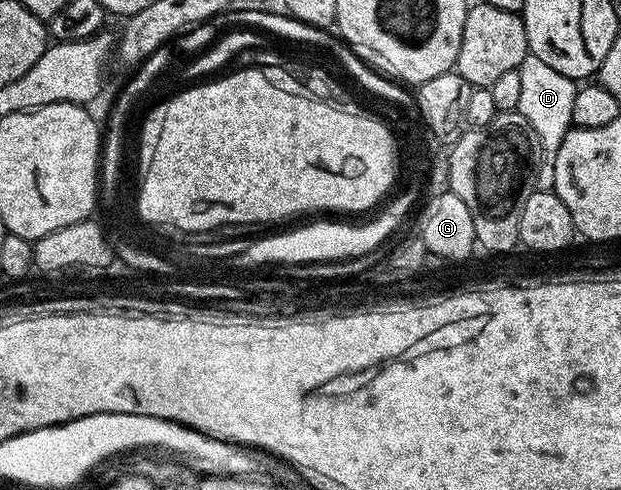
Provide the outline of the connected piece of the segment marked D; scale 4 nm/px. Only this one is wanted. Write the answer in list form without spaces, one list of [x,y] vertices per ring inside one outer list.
[[[528,55],[518,68],[521,75],[521,103],[518,112],[529,119],[529,127],[539,140],[539,173],[535,176],[535,187],[538,192],[549,193],[555,188],[553,167],[557,163],[557,151],[565,139],[568,129],[572,128],[573,99],[577,88],[570,77],[561,75],[561,71],[553,71],[549,63]]]

